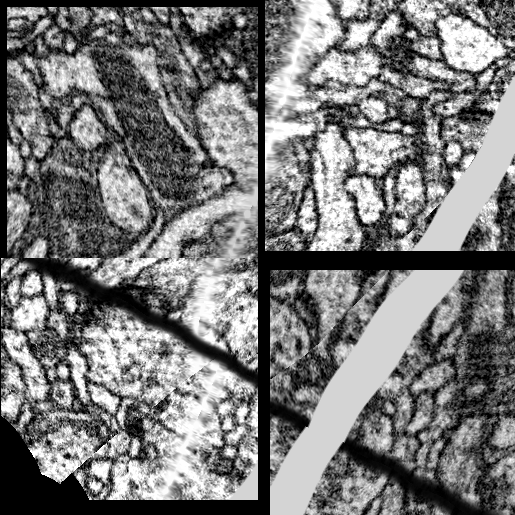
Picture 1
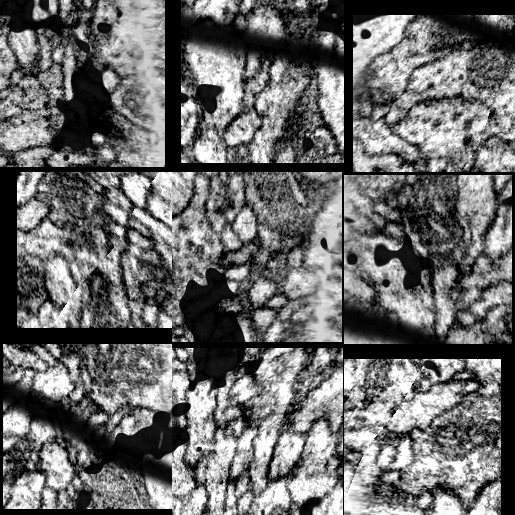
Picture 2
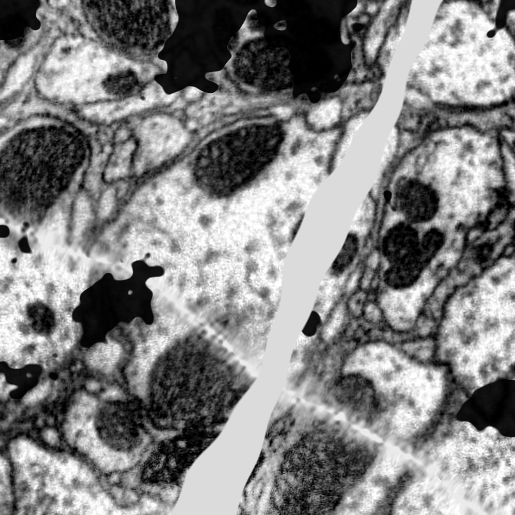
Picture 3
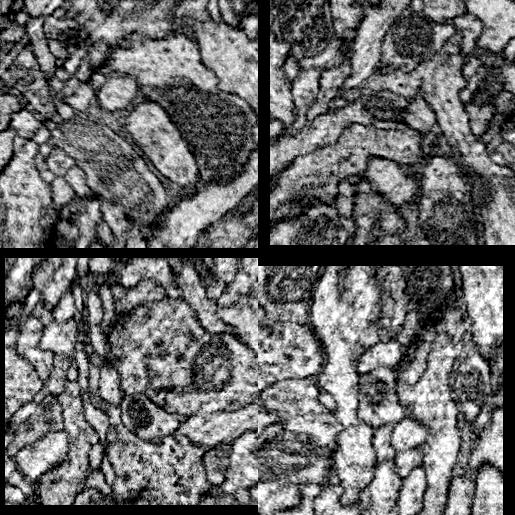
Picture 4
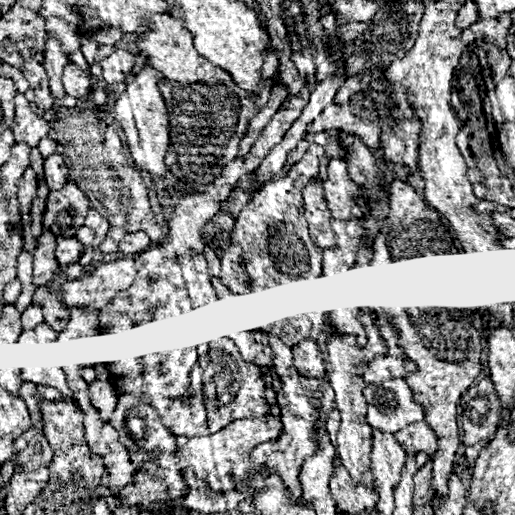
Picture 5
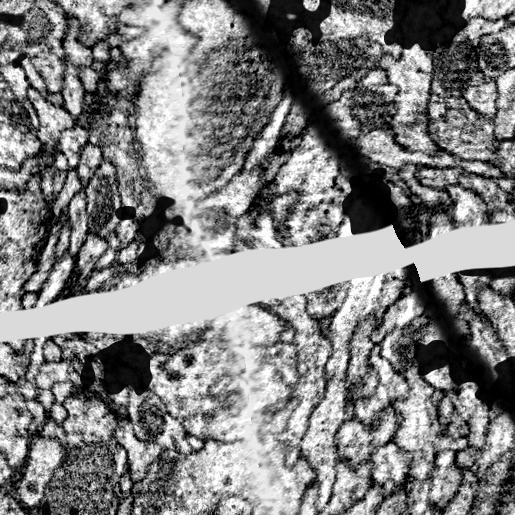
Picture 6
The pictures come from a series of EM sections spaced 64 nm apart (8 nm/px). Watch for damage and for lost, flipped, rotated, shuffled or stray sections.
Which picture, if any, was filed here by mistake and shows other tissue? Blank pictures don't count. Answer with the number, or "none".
3

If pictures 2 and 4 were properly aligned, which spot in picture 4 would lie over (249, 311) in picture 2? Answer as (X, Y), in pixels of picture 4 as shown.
(88, 287)

